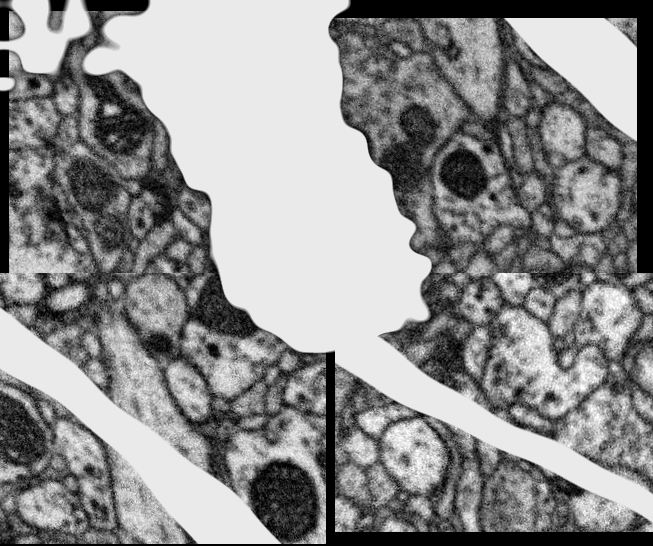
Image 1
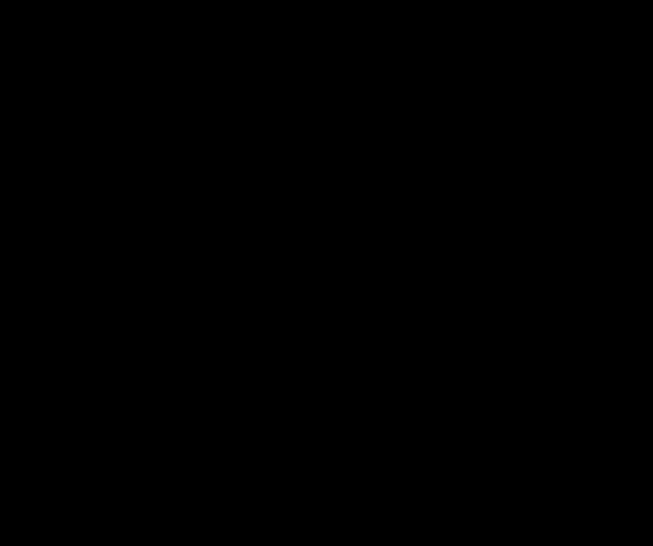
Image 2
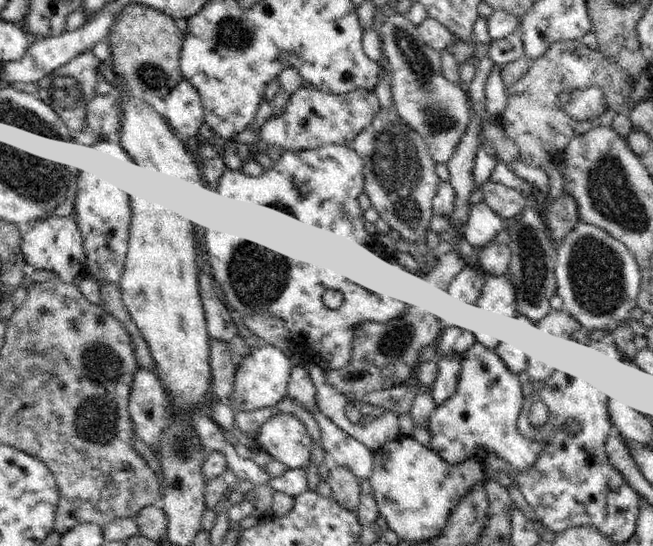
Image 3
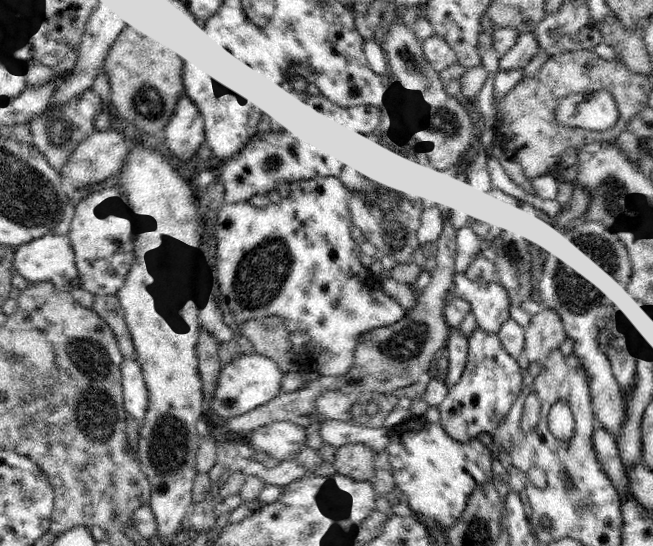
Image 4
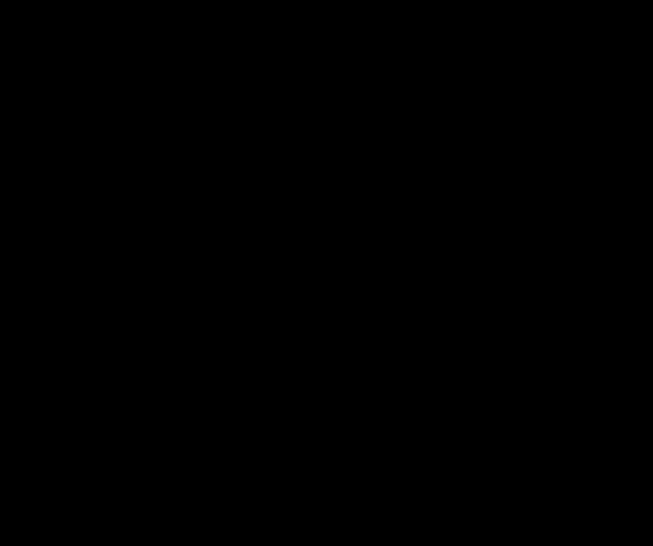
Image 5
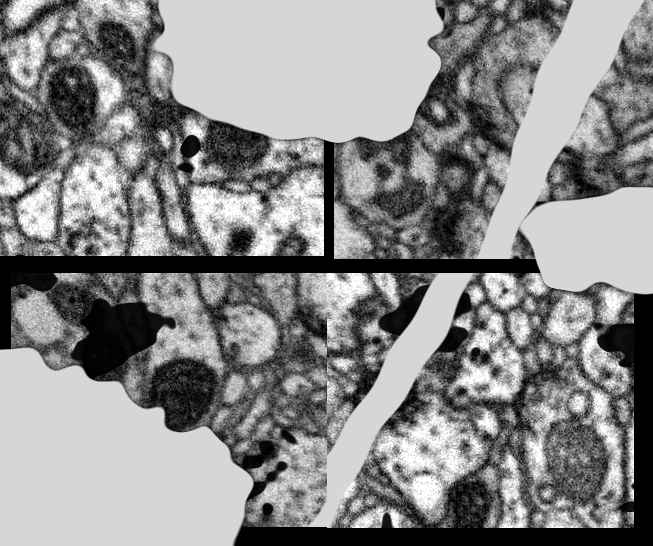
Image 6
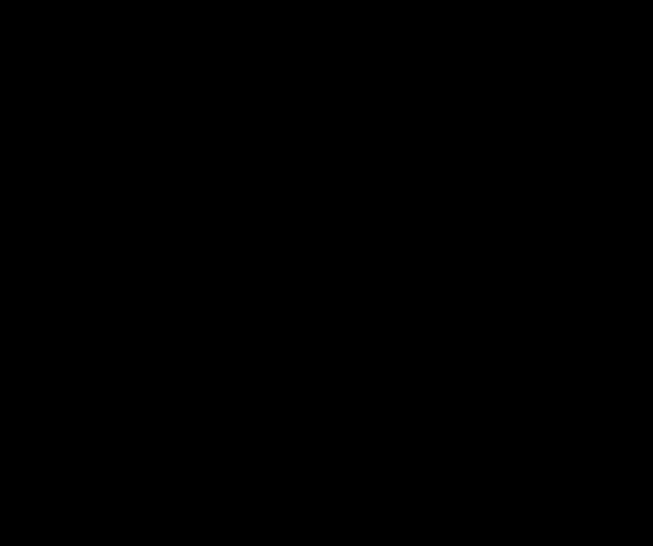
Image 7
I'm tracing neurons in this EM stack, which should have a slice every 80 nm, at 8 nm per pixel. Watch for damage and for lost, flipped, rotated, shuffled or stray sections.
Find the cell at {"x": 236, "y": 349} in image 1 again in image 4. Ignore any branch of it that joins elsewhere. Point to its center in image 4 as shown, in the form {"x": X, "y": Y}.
{"x": 314, "y": 38}

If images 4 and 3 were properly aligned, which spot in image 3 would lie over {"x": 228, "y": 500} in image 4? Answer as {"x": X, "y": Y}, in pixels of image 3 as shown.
{"x": 245, "y": 502}

